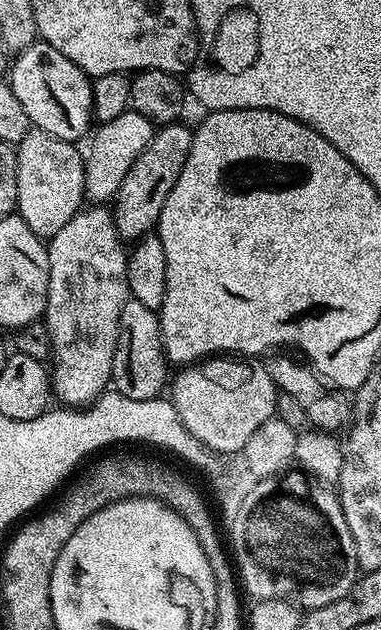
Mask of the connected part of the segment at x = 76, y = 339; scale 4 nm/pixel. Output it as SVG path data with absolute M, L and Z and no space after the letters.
M91 205L86 209L80 209L77 214L71 218L69 225L65 225L57 234L55 234L47 243L47 256L49 257L49 293L47 294L47 309L45 312L45 322L47 332L51 338L51 353L55 371L50 372L49 378L53 384L53 395L56 400L60 399L60 404L66 405L71 409L87 409L91 404L108 390L111 383L111 370L113 369L113 357L117 349L117 333L119 332L119 322L121 321L121 309L125 309L129 298L127 289L127 257L124 240L119 238L119 231L115 227L114 214L106 206Z

